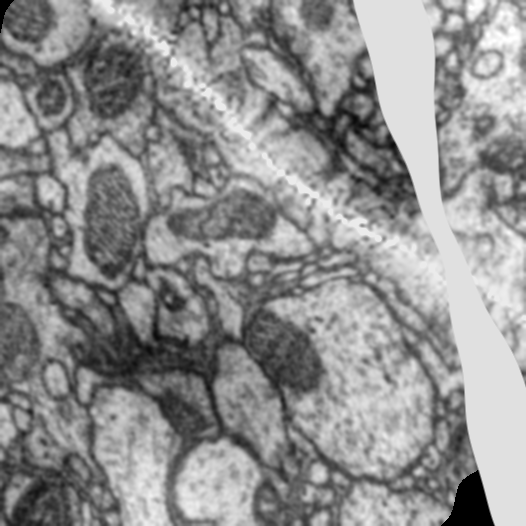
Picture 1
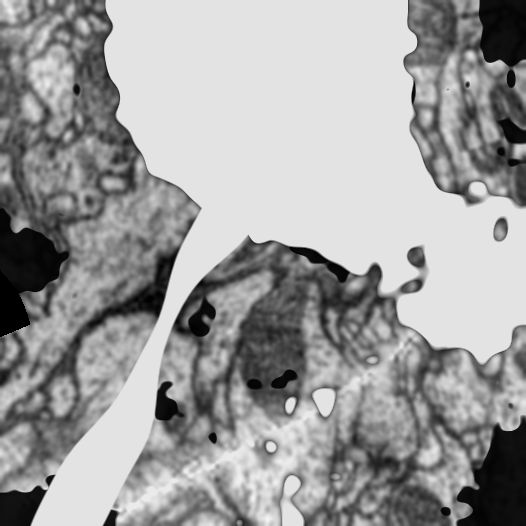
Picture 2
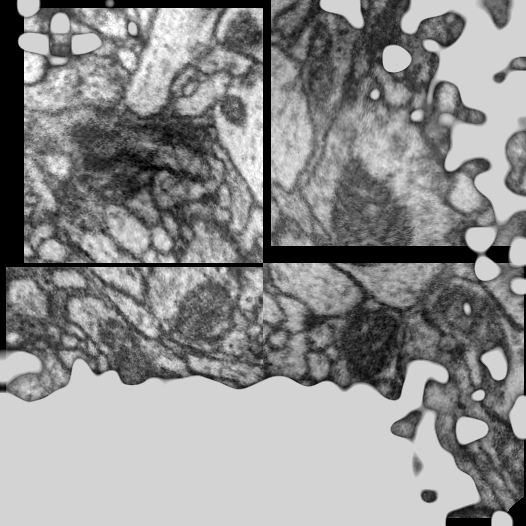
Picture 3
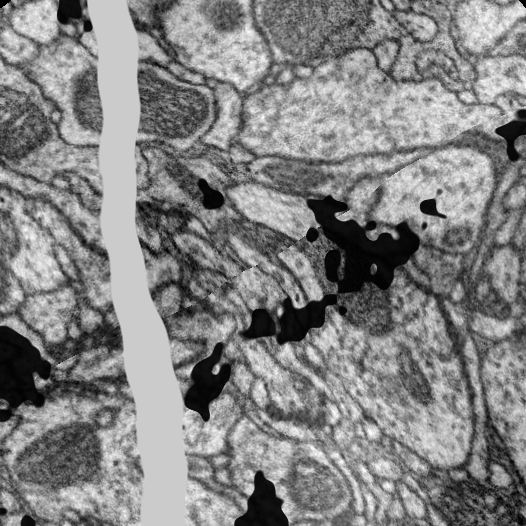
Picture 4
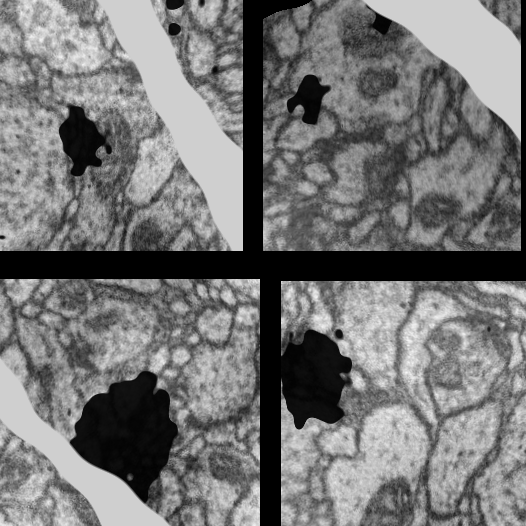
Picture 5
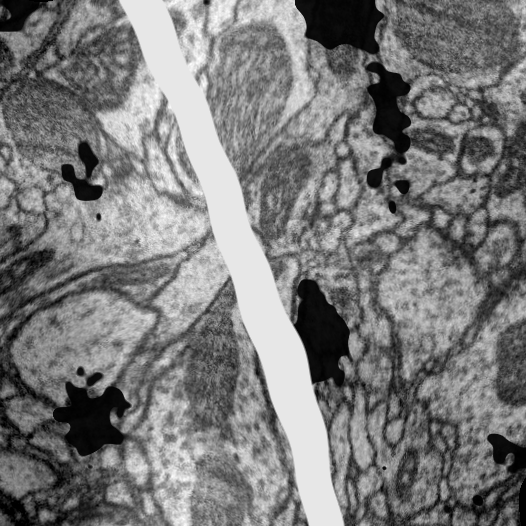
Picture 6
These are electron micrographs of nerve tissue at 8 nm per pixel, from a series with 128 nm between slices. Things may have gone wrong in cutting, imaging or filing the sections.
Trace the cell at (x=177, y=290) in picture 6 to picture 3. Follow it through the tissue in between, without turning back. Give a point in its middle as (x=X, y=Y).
(x=299, y=273)

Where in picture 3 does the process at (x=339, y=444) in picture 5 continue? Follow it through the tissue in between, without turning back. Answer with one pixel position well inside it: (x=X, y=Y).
(x=212, y=88)

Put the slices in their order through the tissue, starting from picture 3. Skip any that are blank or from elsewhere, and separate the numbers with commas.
3, 6, 4, 2, 1, 5

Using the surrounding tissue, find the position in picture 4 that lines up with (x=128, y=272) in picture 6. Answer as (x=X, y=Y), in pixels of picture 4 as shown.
(x=325, y=169)

